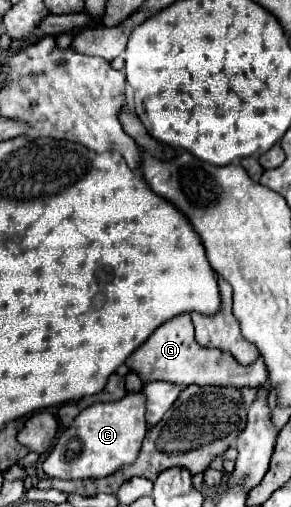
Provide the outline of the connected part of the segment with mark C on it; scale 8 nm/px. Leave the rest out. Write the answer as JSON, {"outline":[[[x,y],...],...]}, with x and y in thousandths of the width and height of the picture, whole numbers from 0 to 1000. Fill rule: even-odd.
{"outline":[[[447,773],[419,789],[371,797],[323,797],[282,809],[241,844],[227,844],[192,884],[165,895],[144,923],[165,939],[275,947],[275,943],[357,943],[399,931],[412,919],[467,907],[488,868],[502,860],[502,785],[488,773]]]}

